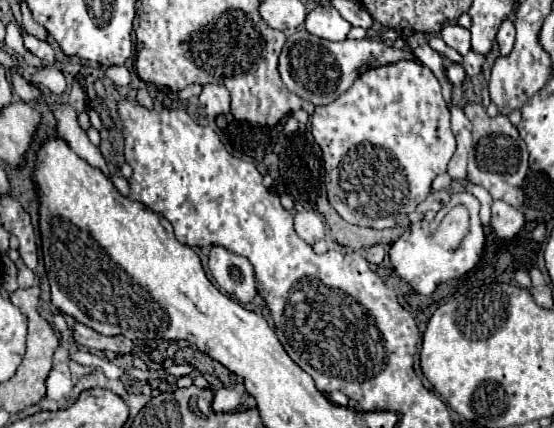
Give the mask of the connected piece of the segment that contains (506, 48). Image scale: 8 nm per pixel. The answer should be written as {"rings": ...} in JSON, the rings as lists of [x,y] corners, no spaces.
{"rings":[[[509,18],[503,20],[499,32],[497,32],[497,42],[499,42],[499,48],[501,48],[501,54],[507,56],[507,52],[511,52],[513,48],[513,42],[515,42],[515,26]]]}

